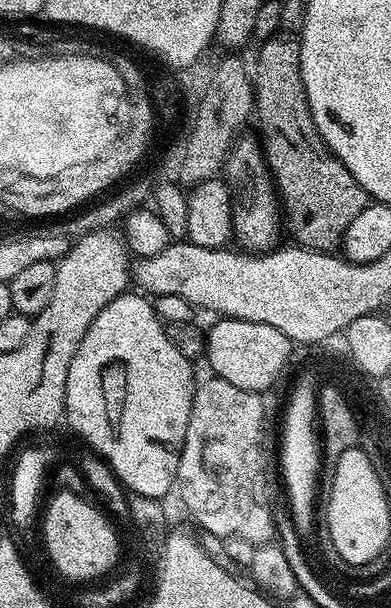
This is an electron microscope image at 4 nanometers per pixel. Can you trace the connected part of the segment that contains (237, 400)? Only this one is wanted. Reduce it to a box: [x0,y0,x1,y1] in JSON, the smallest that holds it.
[177,377,280,545]

